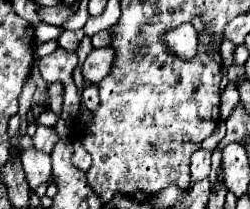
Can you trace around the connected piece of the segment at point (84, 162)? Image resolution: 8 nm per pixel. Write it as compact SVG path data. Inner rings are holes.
M81 141L73 143L73 165L81 171L89 171L89 167L91 167L91 155L83 149Z

